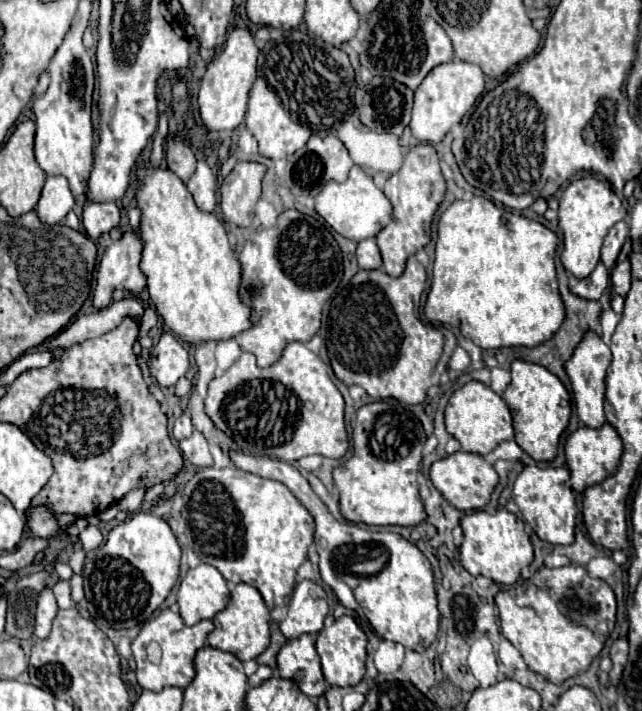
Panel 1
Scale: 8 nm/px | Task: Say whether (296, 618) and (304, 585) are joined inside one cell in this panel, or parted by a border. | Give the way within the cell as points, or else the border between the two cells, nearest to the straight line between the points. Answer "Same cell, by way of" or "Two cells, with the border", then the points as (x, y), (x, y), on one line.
Same cell, by way of (294, 612)

